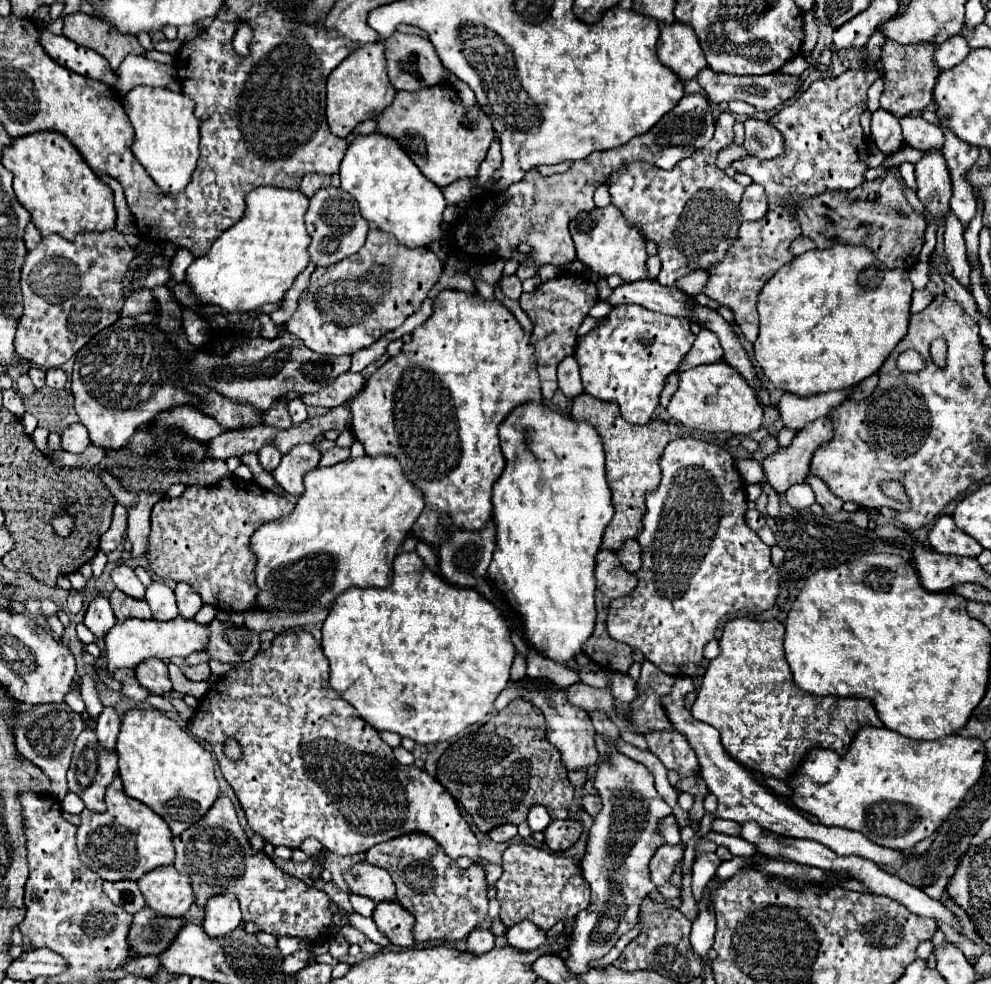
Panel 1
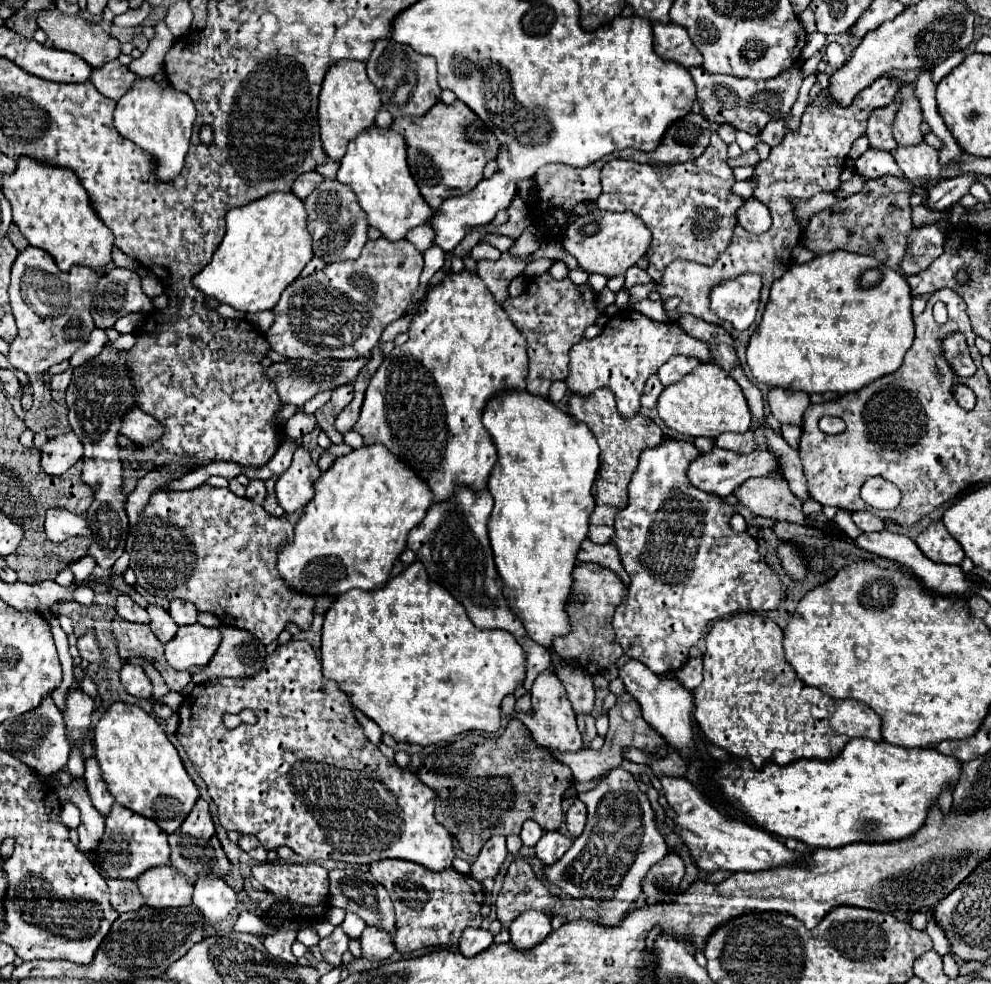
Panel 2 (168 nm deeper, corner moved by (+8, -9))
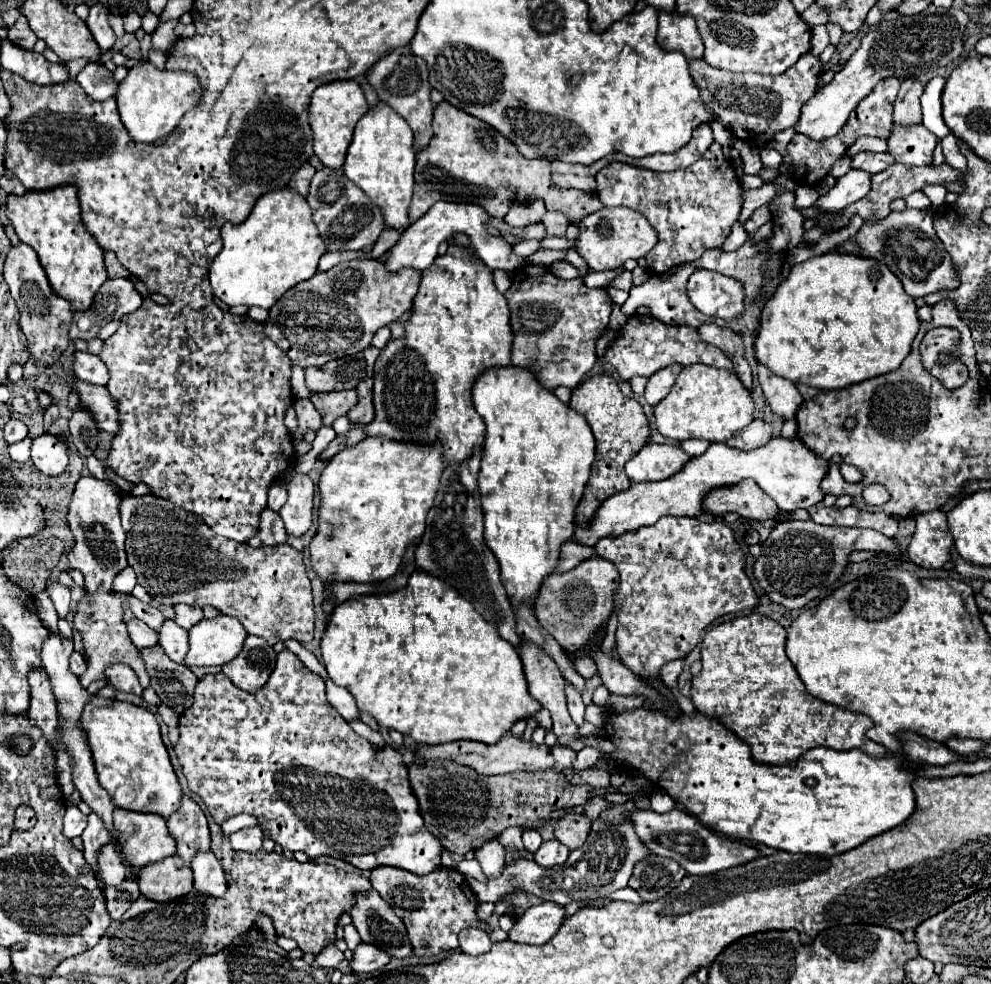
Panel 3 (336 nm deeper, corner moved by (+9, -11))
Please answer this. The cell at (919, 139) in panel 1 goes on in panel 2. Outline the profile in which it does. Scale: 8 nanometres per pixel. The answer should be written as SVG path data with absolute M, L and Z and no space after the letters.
M903 83L899 89L899 99L901 105L893 121L893 137L897 145L919 145L923 141L923 133L919 131L923 115L919 113L919 99L915 97L915 85Z

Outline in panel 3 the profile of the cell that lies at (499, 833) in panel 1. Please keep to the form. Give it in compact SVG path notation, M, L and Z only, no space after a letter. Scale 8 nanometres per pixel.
M492 839L488 843L484 843L478 851L476 851L476 859L484 871L486 877L500 877L504 867L506 867L506 851L504 847L498 843L498 839Z

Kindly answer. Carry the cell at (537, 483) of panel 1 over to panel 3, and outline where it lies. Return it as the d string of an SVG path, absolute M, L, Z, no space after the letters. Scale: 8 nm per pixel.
M498 367L498 369L490 369L488 373L482 373L478 377L478 381L474 383L472 401L474 401L476 411L480 413L480 417L486 423L486 443L484 443L484 451L482 451L482 469L480 469L480 479L478 479L478 487L480 487L480 495L482 495L482 509L484 509L484 541L500 563L500 579L508 591L512 607L518 609L524 603L534 607L544 579L556 569L562 543L566 543L574 535L574 527L576 527L574 511L584 495L584 487L590 479L590 471L592 471L592 463L594 463L594 435L590 431L588 421L582 415L578 415L574 409L570 409L568 405L558 401L554 393L544 391L544 387L538 387L538 383L534 383L534 377L528 371L518 371L518 367Z

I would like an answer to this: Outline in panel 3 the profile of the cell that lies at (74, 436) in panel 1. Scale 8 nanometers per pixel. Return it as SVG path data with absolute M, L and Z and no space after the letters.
M42 435L36 437L32 443L32 463L38 471L44 475L60 475L66 471L70 461L70 445L66 439L60 439L56 435Z

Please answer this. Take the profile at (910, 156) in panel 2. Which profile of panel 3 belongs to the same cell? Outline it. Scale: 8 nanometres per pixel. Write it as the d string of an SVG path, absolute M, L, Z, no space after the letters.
M924 125L920 127L894 127L888 139L888 153L906 167L932 165L934 147L938 137Z

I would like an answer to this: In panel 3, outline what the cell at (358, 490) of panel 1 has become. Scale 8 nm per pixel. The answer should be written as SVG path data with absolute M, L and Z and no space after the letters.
M366 437L362 443L348 447L344 451L340 451L338 455L334 455L328 463L326 469L320 475L318 487L320 487L320 511L318 511L318 531L312 537L308 549L310 549L310 565L314 569L314 573L320 577L320 581L324 585L334 585L334 583L372 583L372 581L382 581L388 577L394 577L398 571L398 565L406 553L406 547L412 545L416 539L422 537L424 533L424 521L426 521L426 513L430 511L432 503L434 503L434 495L438 491L438 483L440 483L440 475L444 471L444 463L442 463L442 451L438 451L438 447L418 447L418 445L408 445L408 443L394 443L386 437Z

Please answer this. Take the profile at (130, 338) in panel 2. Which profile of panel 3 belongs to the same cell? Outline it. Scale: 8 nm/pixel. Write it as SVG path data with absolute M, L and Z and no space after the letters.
M82 351L74 353L74 373L78 379L94 383L94 385L106 385L110 379L102 359L98 355L82 353Z

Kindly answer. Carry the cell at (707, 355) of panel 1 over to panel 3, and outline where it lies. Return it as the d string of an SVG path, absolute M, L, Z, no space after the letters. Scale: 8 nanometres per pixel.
M674 363L674 365L668 365L668 367L664 367L664 369L656 371L656 373L648 379L646 395L644 395L644 397L646 397L646 401L648 401L650 405L656 405L662 397L666 397L682 369L684 369L684 365Z

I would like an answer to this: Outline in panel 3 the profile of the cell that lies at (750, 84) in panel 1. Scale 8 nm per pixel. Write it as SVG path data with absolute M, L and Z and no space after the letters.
M806 53L788 71L776 77L754 73L730 73L710 67L706 61L690 61L690 75L698 83L702 103L726 129L750 147L764 147L774 133L794 127L800 119L802 105L818 89L818 73L822 71L820 59Z

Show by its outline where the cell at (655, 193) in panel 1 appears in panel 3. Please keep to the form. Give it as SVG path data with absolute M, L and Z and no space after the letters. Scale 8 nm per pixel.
M712 143L708 153L686 169L658 173L614 161L598 171L596 181L602 205L630 207L642 213L656 229L658 243L646 255L646 267L654 273L664 273L678 263L692 263L704 251L722 247L744 203L736 173L718 143Z

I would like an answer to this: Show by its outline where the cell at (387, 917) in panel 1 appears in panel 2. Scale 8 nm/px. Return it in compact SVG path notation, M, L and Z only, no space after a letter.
M365 927L359 943L361 943L361 951L363 951L365 959L385 961L395 953L393 937L381 929L375 929L375 927Z

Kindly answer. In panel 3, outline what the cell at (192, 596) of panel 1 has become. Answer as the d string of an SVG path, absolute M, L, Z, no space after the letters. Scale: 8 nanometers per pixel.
M176 605L174 607L176 611L176 623L182 627L182 629L190 629L192 625L196 625L198 621L204 619L204 613L200 607L190 607L190 605Z

